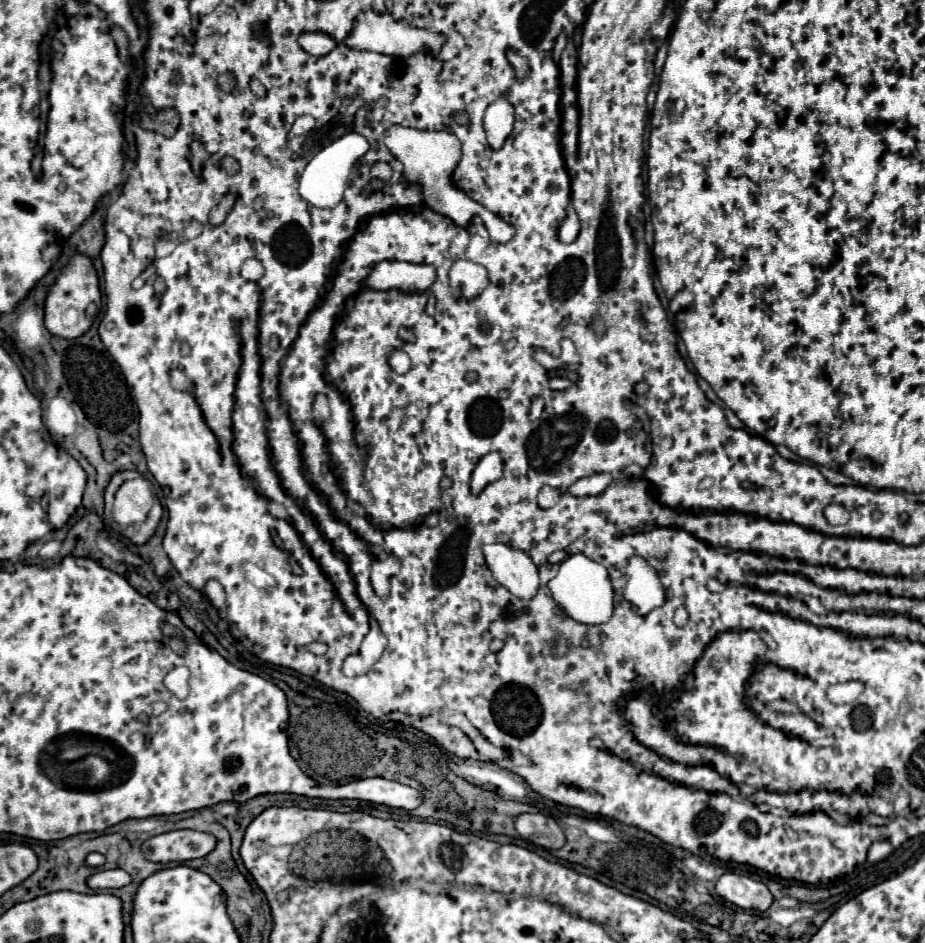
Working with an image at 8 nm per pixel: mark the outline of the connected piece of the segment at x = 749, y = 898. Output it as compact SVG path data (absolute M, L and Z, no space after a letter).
M737 873L721 875L715 889L725 901L741 909L765 911L773 903L773 895L761 881L755 881L751 877L737 875Z

